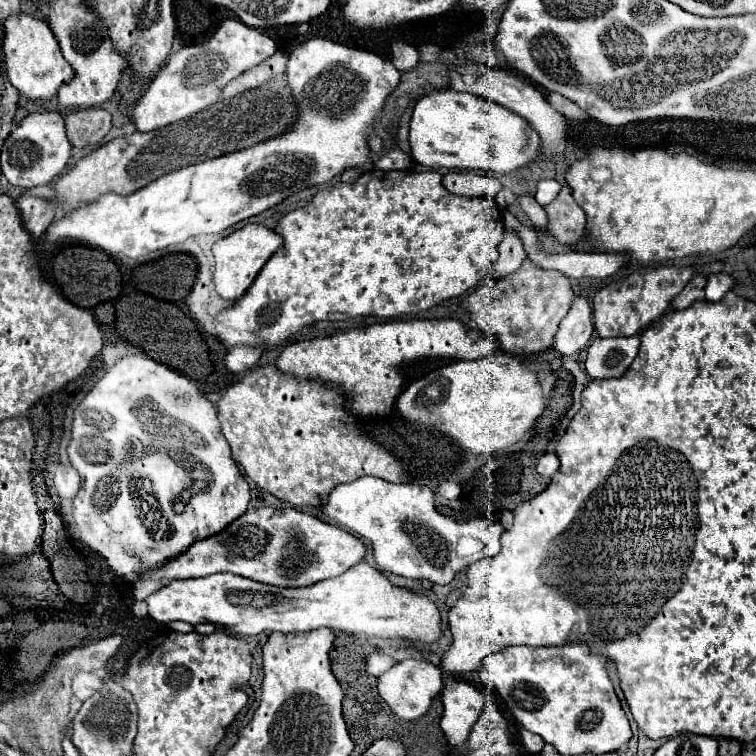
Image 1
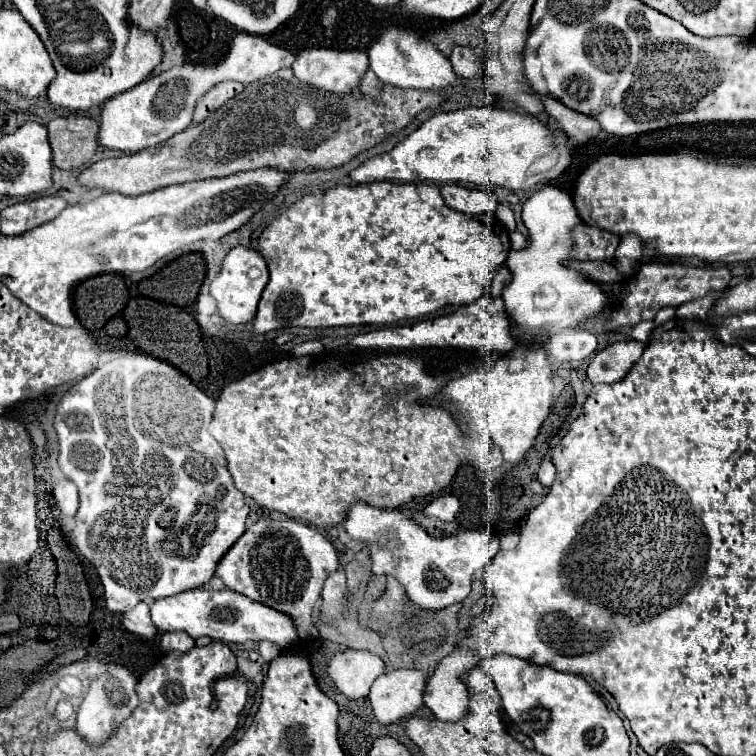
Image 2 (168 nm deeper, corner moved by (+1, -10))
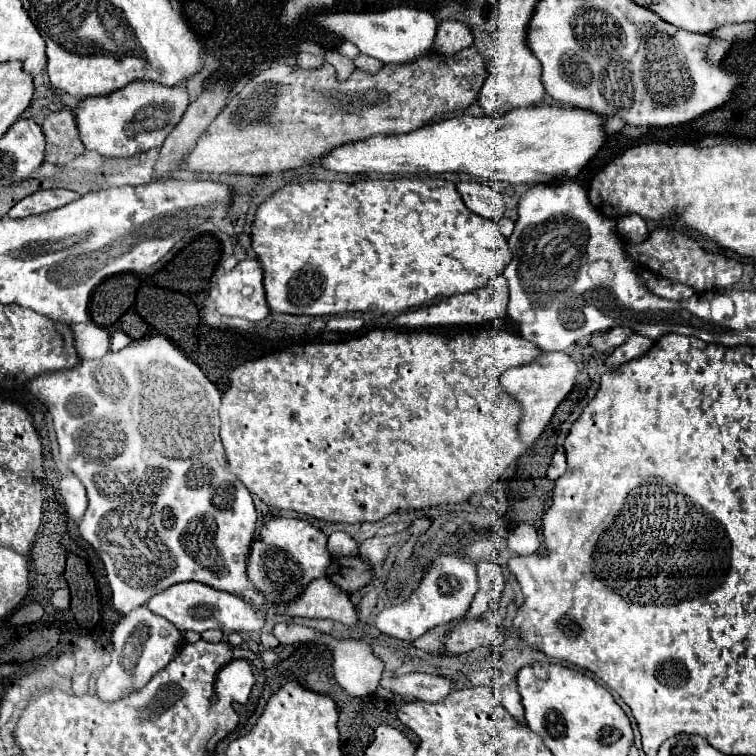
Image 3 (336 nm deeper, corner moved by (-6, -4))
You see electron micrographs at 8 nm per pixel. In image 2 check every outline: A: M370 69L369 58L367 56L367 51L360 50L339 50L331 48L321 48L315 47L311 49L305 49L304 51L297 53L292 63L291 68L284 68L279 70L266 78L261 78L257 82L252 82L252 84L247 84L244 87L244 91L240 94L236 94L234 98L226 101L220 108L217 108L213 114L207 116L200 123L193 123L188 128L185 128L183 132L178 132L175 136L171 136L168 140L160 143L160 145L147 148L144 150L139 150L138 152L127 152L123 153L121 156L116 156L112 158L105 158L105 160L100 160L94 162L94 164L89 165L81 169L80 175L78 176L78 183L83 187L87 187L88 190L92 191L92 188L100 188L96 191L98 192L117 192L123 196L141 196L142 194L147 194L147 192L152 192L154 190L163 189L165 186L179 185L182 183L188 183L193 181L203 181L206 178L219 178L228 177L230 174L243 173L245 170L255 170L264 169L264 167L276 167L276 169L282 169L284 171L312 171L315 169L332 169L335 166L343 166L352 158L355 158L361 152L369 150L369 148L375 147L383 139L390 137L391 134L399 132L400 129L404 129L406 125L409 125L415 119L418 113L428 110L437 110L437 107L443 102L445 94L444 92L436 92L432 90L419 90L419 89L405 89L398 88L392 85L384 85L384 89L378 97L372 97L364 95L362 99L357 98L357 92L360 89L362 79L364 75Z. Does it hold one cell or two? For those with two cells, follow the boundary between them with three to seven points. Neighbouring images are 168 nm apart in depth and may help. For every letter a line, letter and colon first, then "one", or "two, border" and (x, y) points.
A: two, border (291, 68), (292, 74), (305, 84), (315, 86), (320, 90), (330, 93), (355, 94)

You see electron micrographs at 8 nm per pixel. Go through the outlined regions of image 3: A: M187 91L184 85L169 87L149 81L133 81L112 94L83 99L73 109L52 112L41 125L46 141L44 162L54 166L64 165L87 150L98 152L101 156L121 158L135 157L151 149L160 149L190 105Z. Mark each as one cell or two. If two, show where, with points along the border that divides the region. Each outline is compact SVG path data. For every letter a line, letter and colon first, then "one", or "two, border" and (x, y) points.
A: two, border (72, 109), (78, 138), (86, 150)

